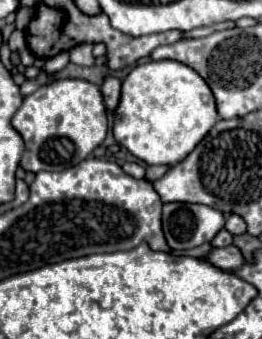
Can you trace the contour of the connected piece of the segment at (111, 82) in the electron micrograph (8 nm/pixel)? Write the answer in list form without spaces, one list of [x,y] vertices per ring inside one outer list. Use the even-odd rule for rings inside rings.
[[[105,76],[103,84],[101,84],[101,94],[105,100],[105,106],[109,110],[115,110],[115,106],[119,104],[119,94],[121,94],[121,80],[115,76]]]

